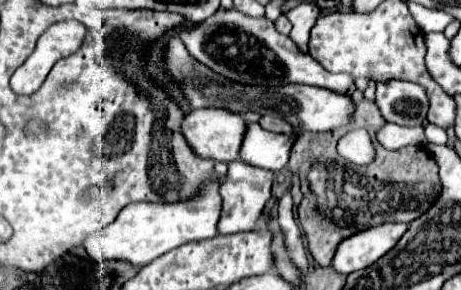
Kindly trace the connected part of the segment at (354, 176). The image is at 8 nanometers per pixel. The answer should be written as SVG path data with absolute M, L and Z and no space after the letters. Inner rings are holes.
M363 101L357 105L353 123L345 129L337 129L331 133L313 133L313 135L299 135L291 159L289 159L289 169L299 175L301 179L301 191L303 191L303 201L299 205L299 221L303 231L307 233L309 239L309 251L313 259L329 267L333 261L333 255L339 247L341 241L347 237L365 231L369 227L395 221L395 223L409 223L417 219L417 215L423 215L425 209L437 199L439 187L439 167L432 156L424 147L403 147L397 151L387 151L385 147L379 145L377 141L377 131L383 125L383 117L375 103ZM355 127L365 127L373 139L377 157L371 165L367 167L357 167L357 165L347 165L339 163L337 173L329 175L327 164L332 162L342 162L342 158L337 153L337 141Z

